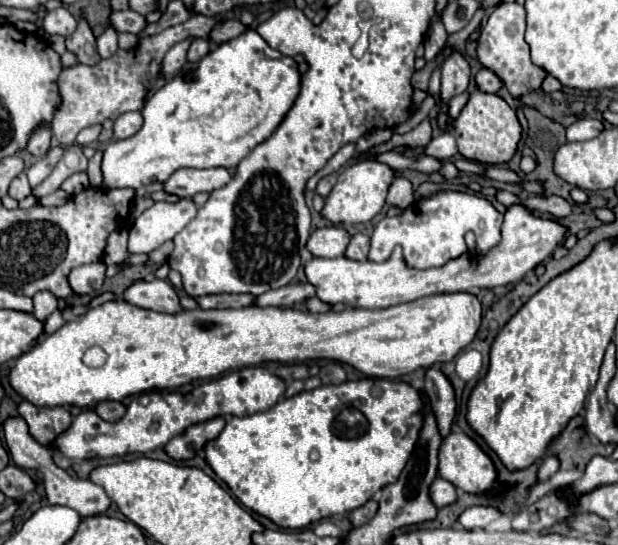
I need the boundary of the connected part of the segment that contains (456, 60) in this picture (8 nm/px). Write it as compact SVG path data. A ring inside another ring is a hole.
M452 50L452 54L442 62L442 104L440 104L440 116L438 116L438 124L440 128L446 128L446 122L450 120L446 116L446 102L468 90L470 84L470 64L464 58L462 52Z

